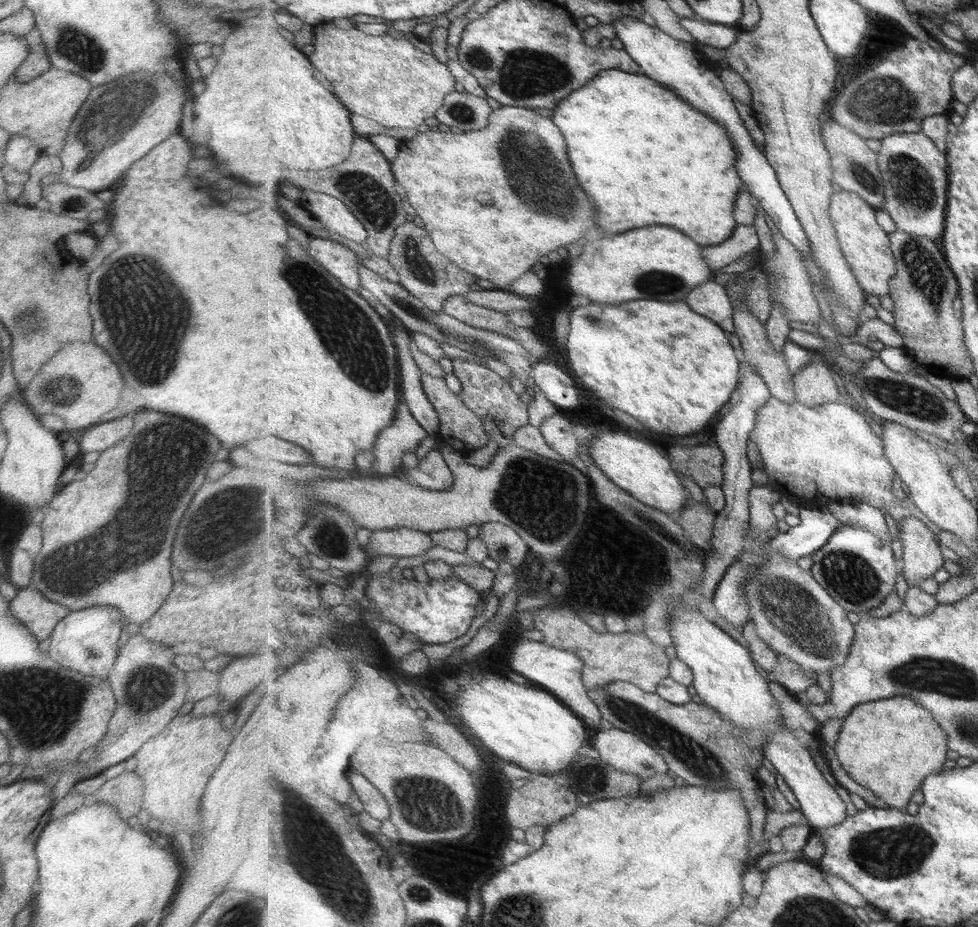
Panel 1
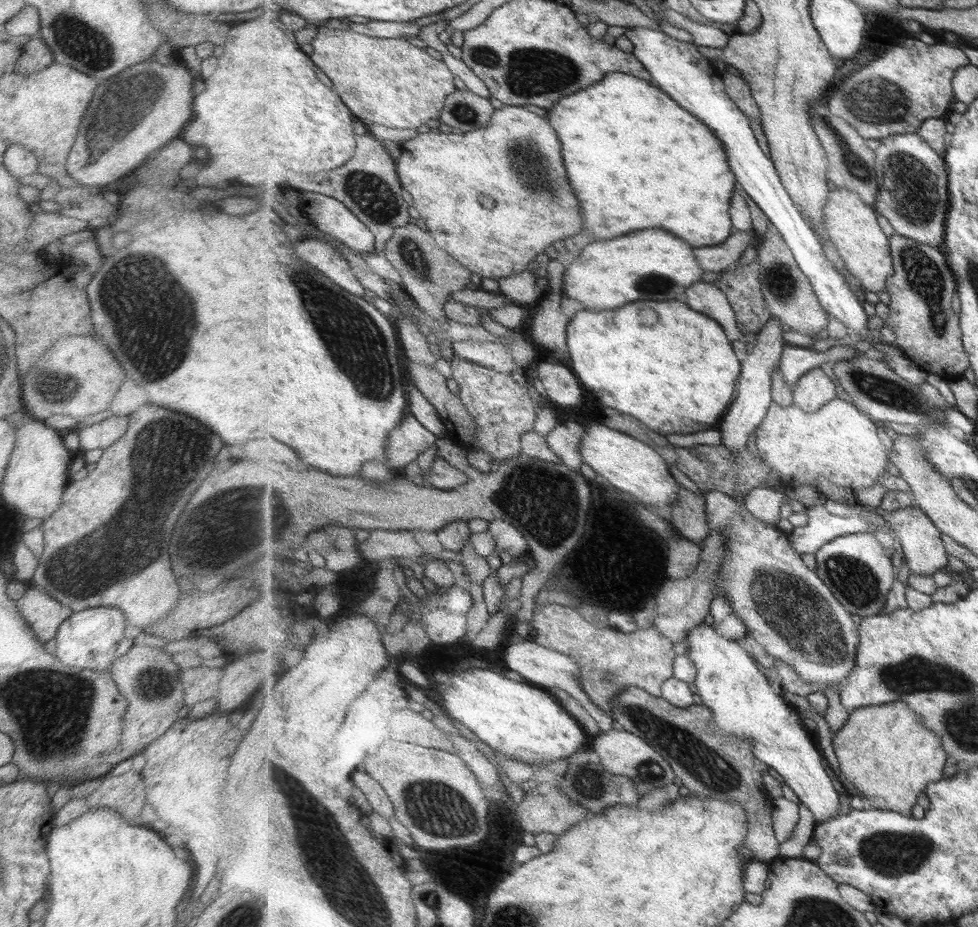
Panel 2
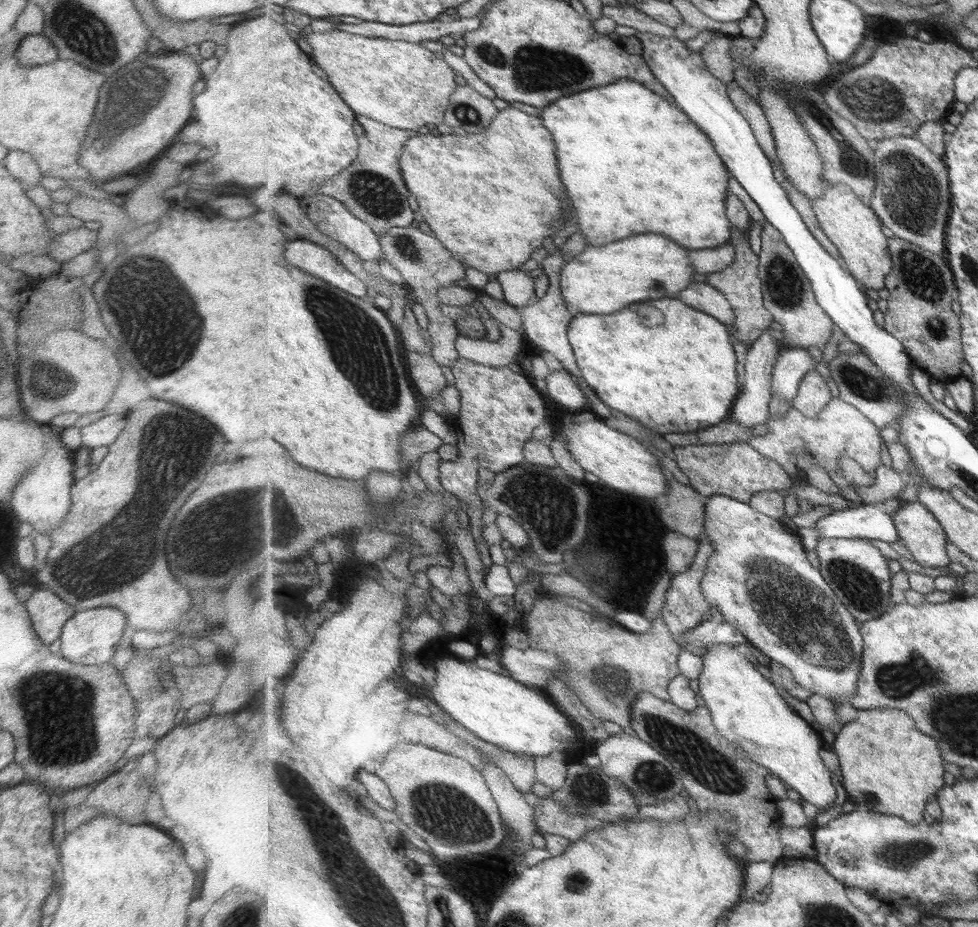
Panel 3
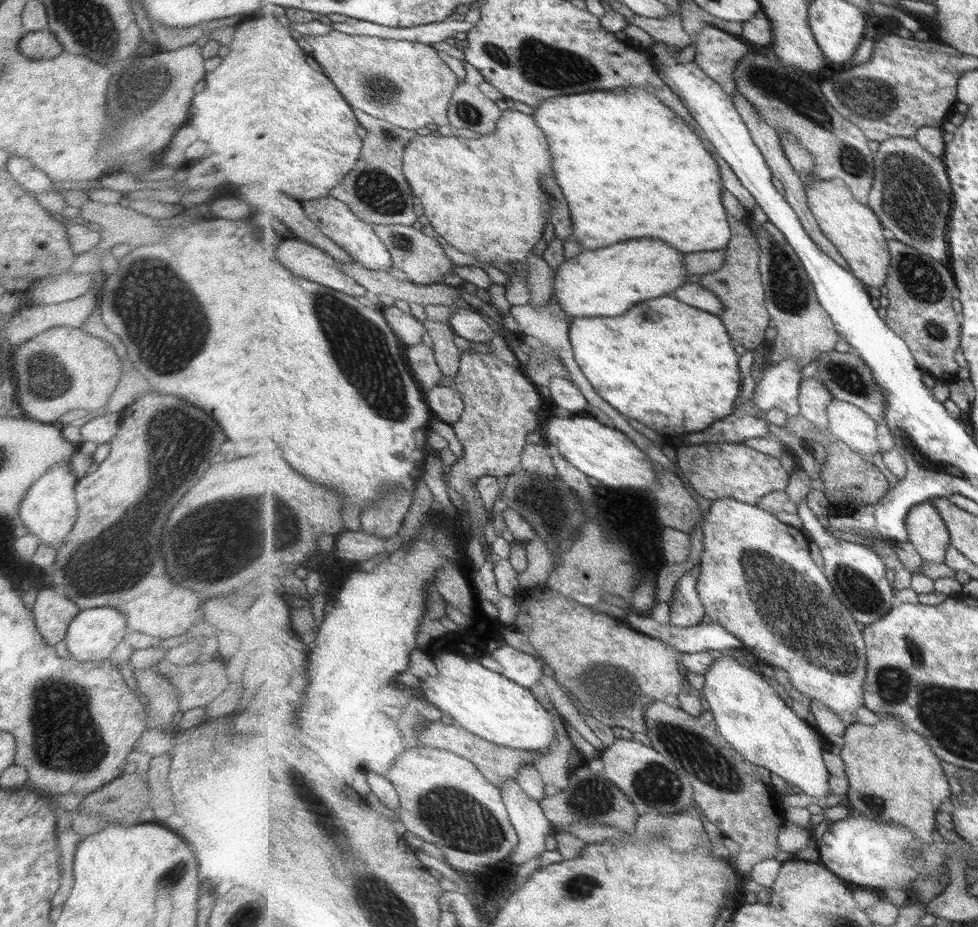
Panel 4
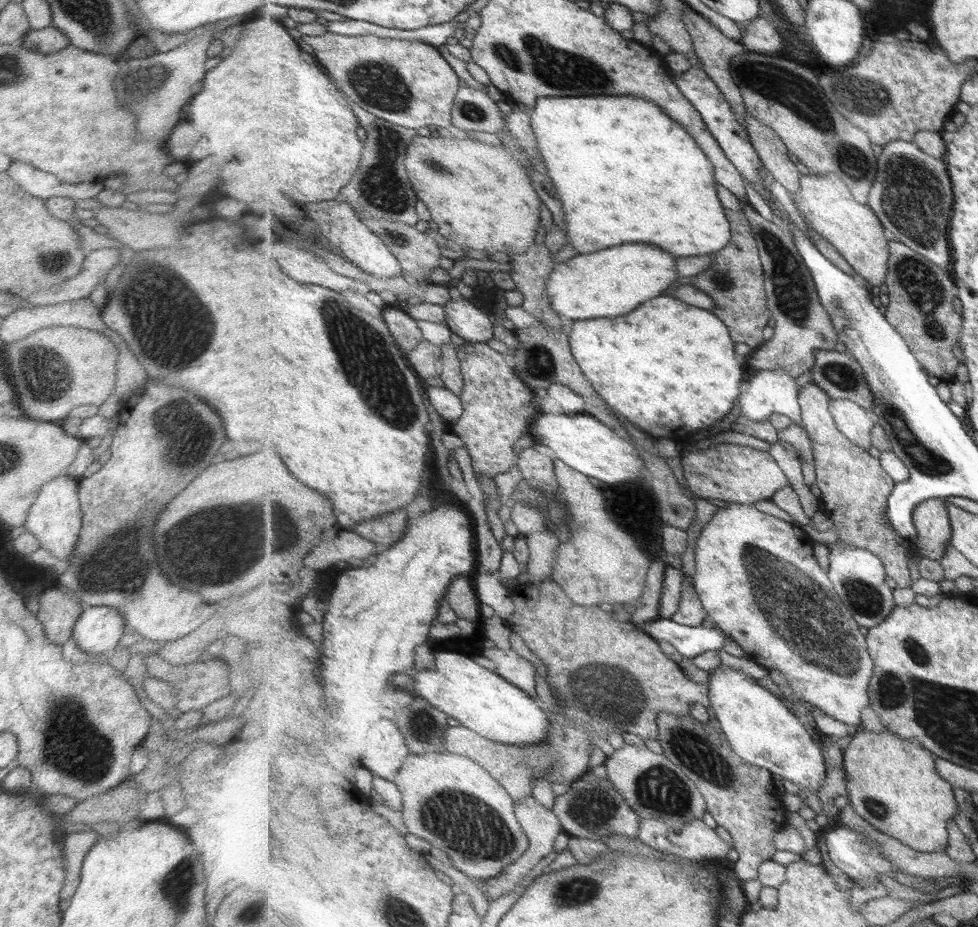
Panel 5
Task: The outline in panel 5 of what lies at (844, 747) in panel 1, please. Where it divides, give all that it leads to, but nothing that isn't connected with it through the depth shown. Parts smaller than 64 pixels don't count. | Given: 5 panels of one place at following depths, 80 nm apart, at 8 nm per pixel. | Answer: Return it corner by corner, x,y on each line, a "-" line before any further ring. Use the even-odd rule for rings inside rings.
859,726
843,754
848,782
849,806
852,806
877,830
921,852
946,852
950,840
948,822
959,811
953,786
939,776
936,755
919,740
901,736
891,729
873,732

